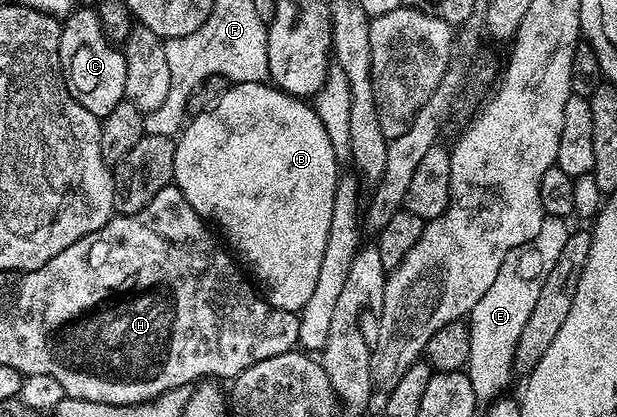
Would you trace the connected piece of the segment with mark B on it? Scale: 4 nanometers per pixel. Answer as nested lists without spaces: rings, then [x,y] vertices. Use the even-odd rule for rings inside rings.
[[[267,81],[237,83],[228,86],[225,97],[221,97],[221,101],[217,101],[213,107],[200,110],[198,112],[200,115],[195,120],[192,118],[182,128],[175,148],[178,166],[180,168],[187,167],[188,173],[191,174],[191,183],[195,186],[196,193],[199,194],[190,196],[191,204],[197,208],[200,215],[210,217],[212,220],[215,218],[235,238],[240,253],[255,266],[255,271],[259,274],[260,279],[258,279],[258,282],[269,292],[272,305],[294,313],[306,305],[313,294],[313,289],[317,286],[321,261],[325,254],[326,242],[329,239],[330,222],[333,221],[335,195],[341,190],[341,184],[339,184],[339,159],[335,156],[337,146],[330,140],[326,125],[323,123],[323,115],[320,112],[315,112],[309,103],[306,98],[298,98],[287,94],[286,91]]]

